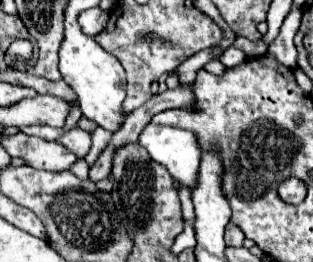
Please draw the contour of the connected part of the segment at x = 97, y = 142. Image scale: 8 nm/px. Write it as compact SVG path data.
M96 128L94 134L92 134L92 146L90 146L90 152L86 154L86 162L88 164L94 164L94 160L98 158L98 154L104 150L104 144L112 138L112 134L104 132L102 128Z

